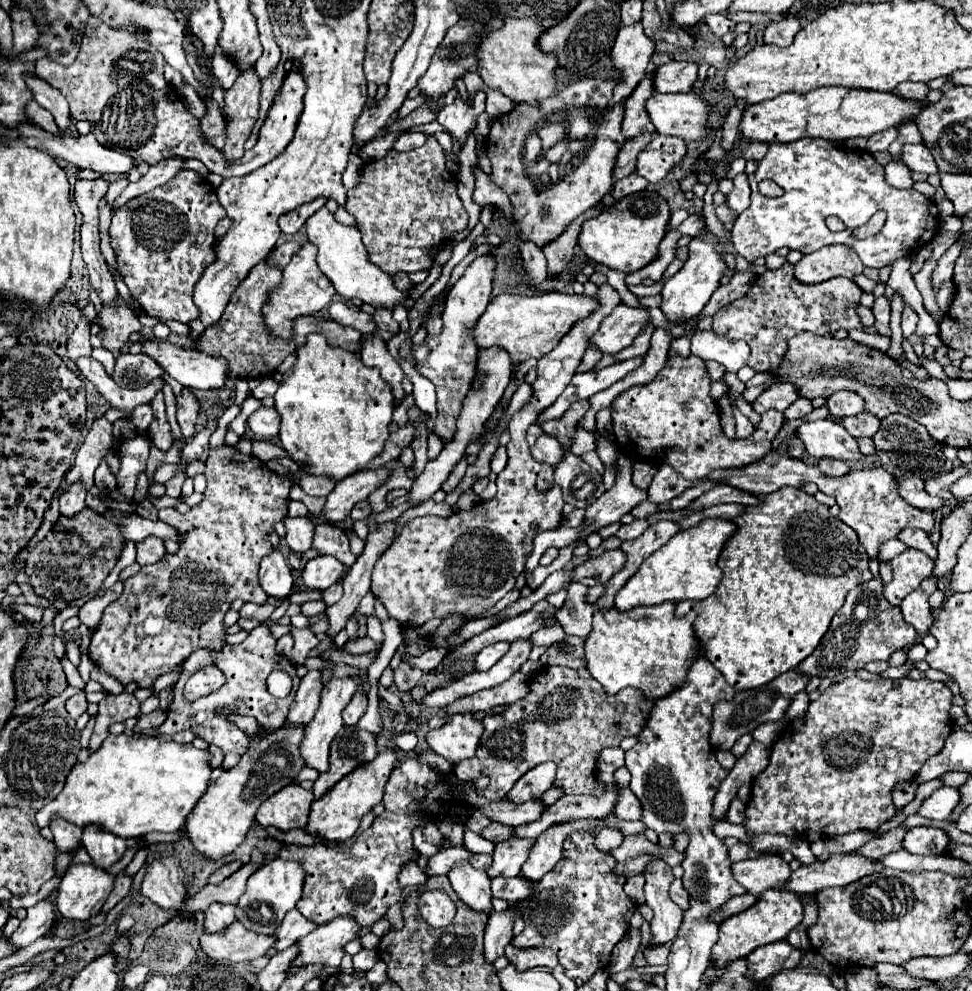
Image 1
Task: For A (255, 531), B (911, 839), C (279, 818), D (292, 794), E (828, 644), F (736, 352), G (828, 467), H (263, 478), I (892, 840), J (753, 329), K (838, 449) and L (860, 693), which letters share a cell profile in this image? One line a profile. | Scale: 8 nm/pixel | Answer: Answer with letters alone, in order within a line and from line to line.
A H
B
C D
E
F
G
I
J
K
L

